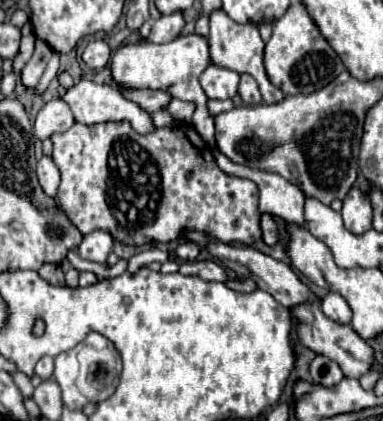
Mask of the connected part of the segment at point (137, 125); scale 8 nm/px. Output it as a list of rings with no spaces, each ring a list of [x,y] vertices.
[[[81,80],[73,88],[69,88],[61,96],[61,100],[65,100],[69,104],[75,120],[81,122],[81,124],[99,124],[99,122],[109,122],[109,120],[127,120],[127,122],[131,122],[133,130],[139,132],[139,134],[149,134],[151,130],[155,130],[155,126],[151,122],[151,116],[145,110],[141,110],[131,100],[123,98],[121,92],[117,92],[115,88],[111,88],[107,84],[95,84],[91,80]]]

